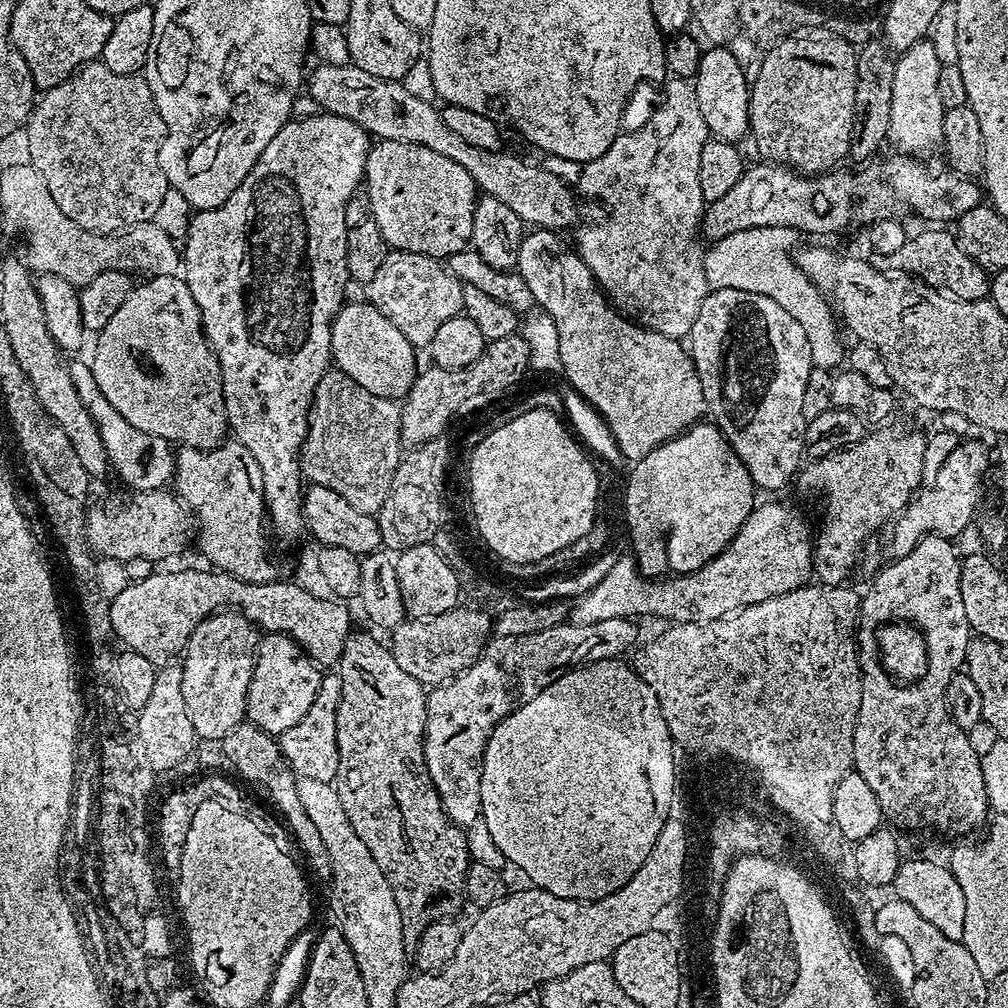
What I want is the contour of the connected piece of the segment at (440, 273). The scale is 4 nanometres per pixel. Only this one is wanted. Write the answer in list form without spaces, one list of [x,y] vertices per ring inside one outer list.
[[[390,250],[386,258],[382,258],[382,266],[378,266],[372,281],[367,284],[367,303],[373,304],[382,315],[390,318],[390,322],[394,322],[398,330],[402,330],[402,338],[406,338],[406,342],[410,342],[413,348],[424,350],[434,338],[434,334],[449,318],[463,313],[464,290],[465,285],[461,284],[460,279],[452,272],[445,270],[437,257],[417,252]]]

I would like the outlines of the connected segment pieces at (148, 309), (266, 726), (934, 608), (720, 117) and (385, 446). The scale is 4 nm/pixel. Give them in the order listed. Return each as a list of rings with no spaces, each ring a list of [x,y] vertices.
[[[179,275],[154,276],[143,282],[133,287],[114,318],[95,337],[96,353],[90,359],[94,380],[118,414],[138,430],[153,438],[177,440],[180,446],[211,449],[223,441],[224,432],[226,436],[226,417],[220,367],[200,326],[198,306]]]
[[[270,632],[259,637],[254,649],[252,673],[246,690],[244,710],[247,723],[263,728],[269,734],[279,734],[293,723],[292,703],[297,700],[307,705],[321,691],[321,669],[304,655],[302,649],[289,636]]]
[[[926,536],[910,550],[910,554],[897,556],[872,580],[868,593],[863,593],[863,611],[877,608],[888,618],[899,618],[917,629],[924,637],[928,665],[925,674],[916,683],[901,686],[879,667],[865,667],[860,681],[860,705],[854,726],[854,771],[866,778],[866,786],[874,790],[884,820],[893,829],[924,832],[929,828],[940,836],[968,836],[985,827],[990,820],[990,805],[986,782],[980,765],[982,757],[974,754],[967,731],[950,718],[946,706],[946,686],[950,678],[965,667],[968,659],[970,629],[966,610],[962,606],[960,589],[961,557],[947,536]]]
[[[712,46],[708,49],[700,57],[700,65],[694,77],[698,110],[702,110],[702,119],[706,121],[709,137],[736,144],[750,132],[750,76],[744,73],[739,58],[728,46]]]
[[[349,376],[345,380],[340,380],[340,382],[338,382],[338,378],[330,378],[328,382],[330,382],[328,384],[328,392],[326,394],[318,394],[322,396],[320,404],[318,404],[318,412],[320,414],[310,414],[308,418],[308,437],[304,440],[304,445],[300,447],[300,471],[305,481],[318,486],[326,486],[330,490],[334,490],[334,494],[342,494],[342,498],[346,498],[346,502],[350,502],[350,506],[354,506],[354,510],[362,510],[366,514],[376,516],[379,513],[380,507],[386,501],[386,496],[390,492],[391,479],[394,478],[396,467],[398,467],[402,459],[400,438],[401,405],[395,400],[387,400],[378,394],[370,394],[370,390],[358,386],[358,382],[354,382]]]

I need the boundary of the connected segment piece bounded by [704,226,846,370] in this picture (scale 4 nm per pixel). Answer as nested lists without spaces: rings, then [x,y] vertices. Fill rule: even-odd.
[[[769,226],[738,230],[726,238],[715,241],[704,253],[704,269],[706,270],[708,287],[712,290],[718,288],[746,290],[754,294],[762,294],[766,298],[774,298],[774,302],[778,302],[778,306],[782,306],[782,310],[786,310],[786,314],[790,314],[790,318],[794,318],[794,322],[798,322],[798,326],[802,326],[802,330],[806,330],[813,365],[829,370],[839,369],[846,360],[846,346],[840,342],[840,334],[836,330],[836,324],[838,328],[837,317],[834,315],[829,301],[828,304],[824,301],[826,299],[825,293],[812,283],[812,279],[805,274],[803,267],[797,261],[795,264],[788,257],[787,248],[792,244],[792,236],[794,237],[794,232],[791,228]]]

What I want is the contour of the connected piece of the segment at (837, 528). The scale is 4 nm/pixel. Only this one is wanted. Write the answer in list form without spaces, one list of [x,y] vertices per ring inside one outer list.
[[[884,428],[881,432],[869,431],[857,444],[850,444],[841,452],[831,452],[821,460],[811,461],[799,473],[798,480],[806,487],[824,492],[824,521],[820,524],[820,532],[818,528],[815,533],[812,549],[814,576],[821,585],[843,585],[847,581],[844,579],[848,576],[848,568],[856,564],[856,555],[859,554],[864,540],[870,539],[884,523],[887,525],[907,508],[909,500],[916,495],[922,484],[925,439],[925,433],[920,432],[902,432],[892,428]]]

